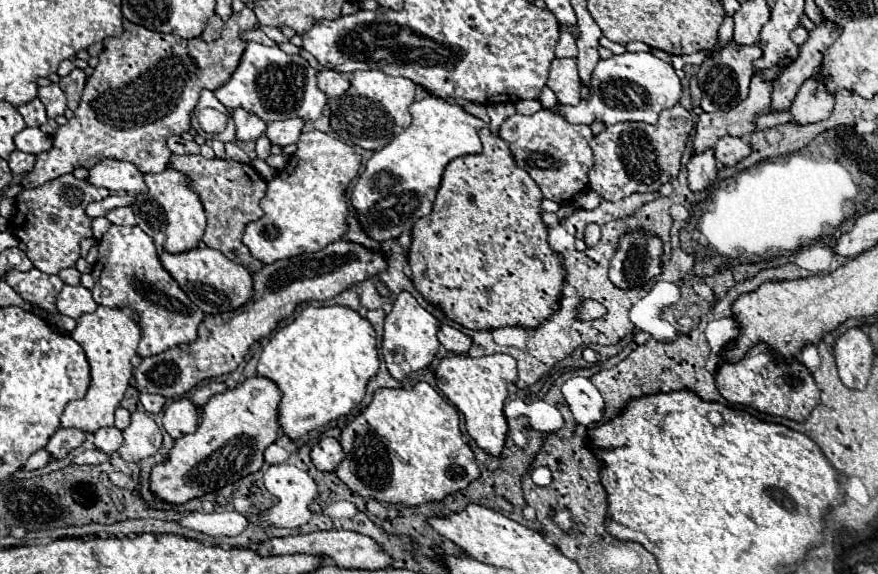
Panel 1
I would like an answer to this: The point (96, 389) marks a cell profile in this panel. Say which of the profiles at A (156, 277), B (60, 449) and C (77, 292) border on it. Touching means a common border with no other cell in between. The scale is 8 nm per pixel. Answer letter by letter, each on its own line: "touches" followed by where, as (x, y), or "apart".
A: touches (135, 320)
B: touches (76, 429)
C: touches (88, 312)

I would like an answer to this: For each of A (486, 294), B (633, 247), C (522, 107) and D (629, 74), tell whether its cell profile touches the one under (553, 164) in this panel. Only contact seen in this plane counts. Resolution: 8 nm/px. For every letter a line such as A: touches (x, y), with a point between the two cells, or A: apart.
A: touches (519, 165)
B: apart
C: touches (530, 114)
D: touches (566, 119)

